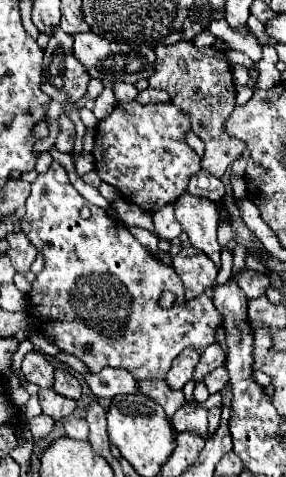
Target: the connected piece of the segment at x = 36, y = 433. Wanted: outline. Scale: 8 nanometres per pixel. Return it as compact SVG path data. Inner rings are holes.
M40 414L40 416L36 416L36 418L30 418L28 424L30 424L30 432L32 432L34 438L44 438L44 436L52 430L54 420L46 418L46 414Z

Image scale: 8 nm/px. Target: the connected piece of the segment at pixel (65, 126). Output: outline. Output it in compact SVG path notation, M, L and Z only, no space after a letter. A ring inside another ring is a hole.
M62 114L60 116L60 134L58 134L58 140L56 140L56 148L60 152L66 152L70 154L72 148L74 148L74 124Z

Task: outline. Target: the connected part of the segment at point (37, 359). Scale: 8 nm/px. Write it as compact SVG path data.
M32 350L32 352L28 352L24 356L24 360L22 360L22 374L26 376L28 382L38 384L40 388L50 388L54 384L54 366L38 350Z

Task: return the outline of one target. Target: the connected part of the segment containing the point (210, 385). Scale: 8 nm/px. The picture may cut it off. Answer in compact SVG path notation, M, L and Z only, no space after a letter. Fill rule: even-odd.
M220 366L220 368L212 370L212 372L210 372L202 382L206 384L206 388L208 388L208 392L210 392L210 394L216 394L216 392L220 392L220 390L230 382L230 378L228 378L226 368L224 368L224 366Z

